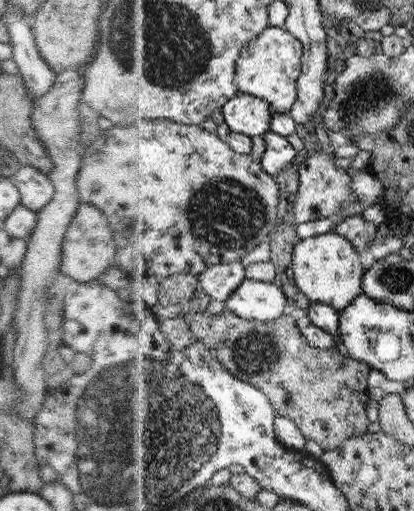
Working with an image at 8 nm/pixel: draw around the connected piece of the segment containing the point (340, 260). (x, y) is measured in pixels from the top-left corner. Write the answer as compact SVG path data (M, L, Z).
M329 233L323 236L301 240L294 252L294 270L298 286L315 302L334 306L340 312L364 295L365 274L360 251L348 237Z

